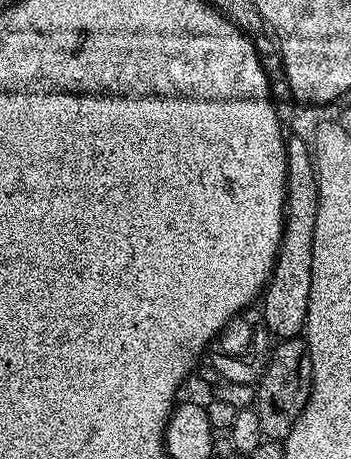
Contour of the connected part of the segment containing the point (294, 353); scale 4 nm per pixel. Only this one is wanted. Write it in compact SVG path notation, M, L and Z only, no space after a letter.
M304 338L282 339L270 350L269 363L256 384L255 410L263 424L266 440L285 440L303 413L313 392L313 366L309 344Z

